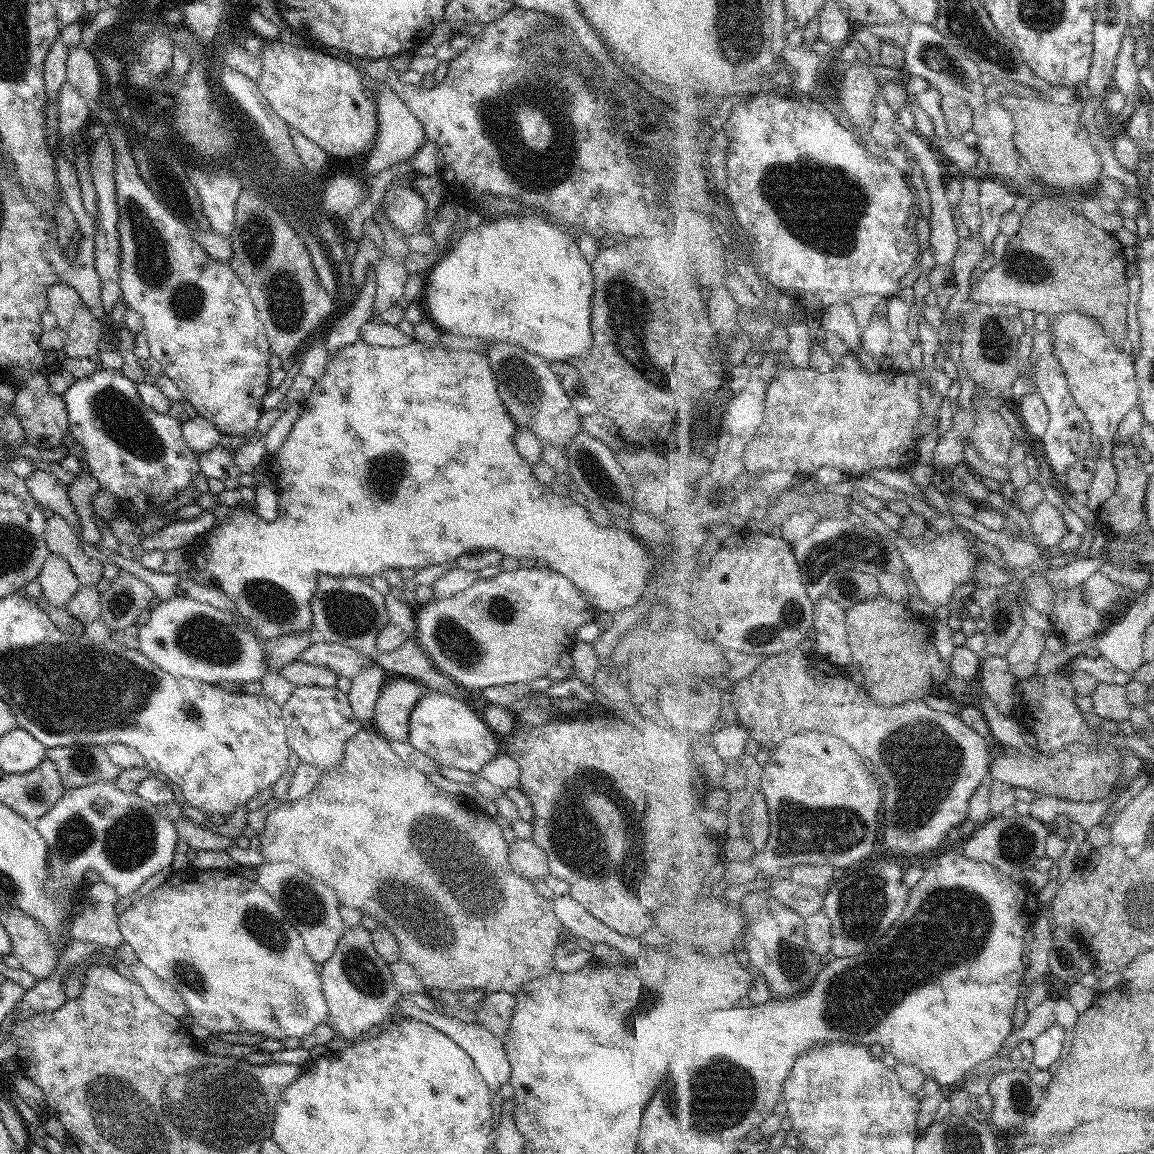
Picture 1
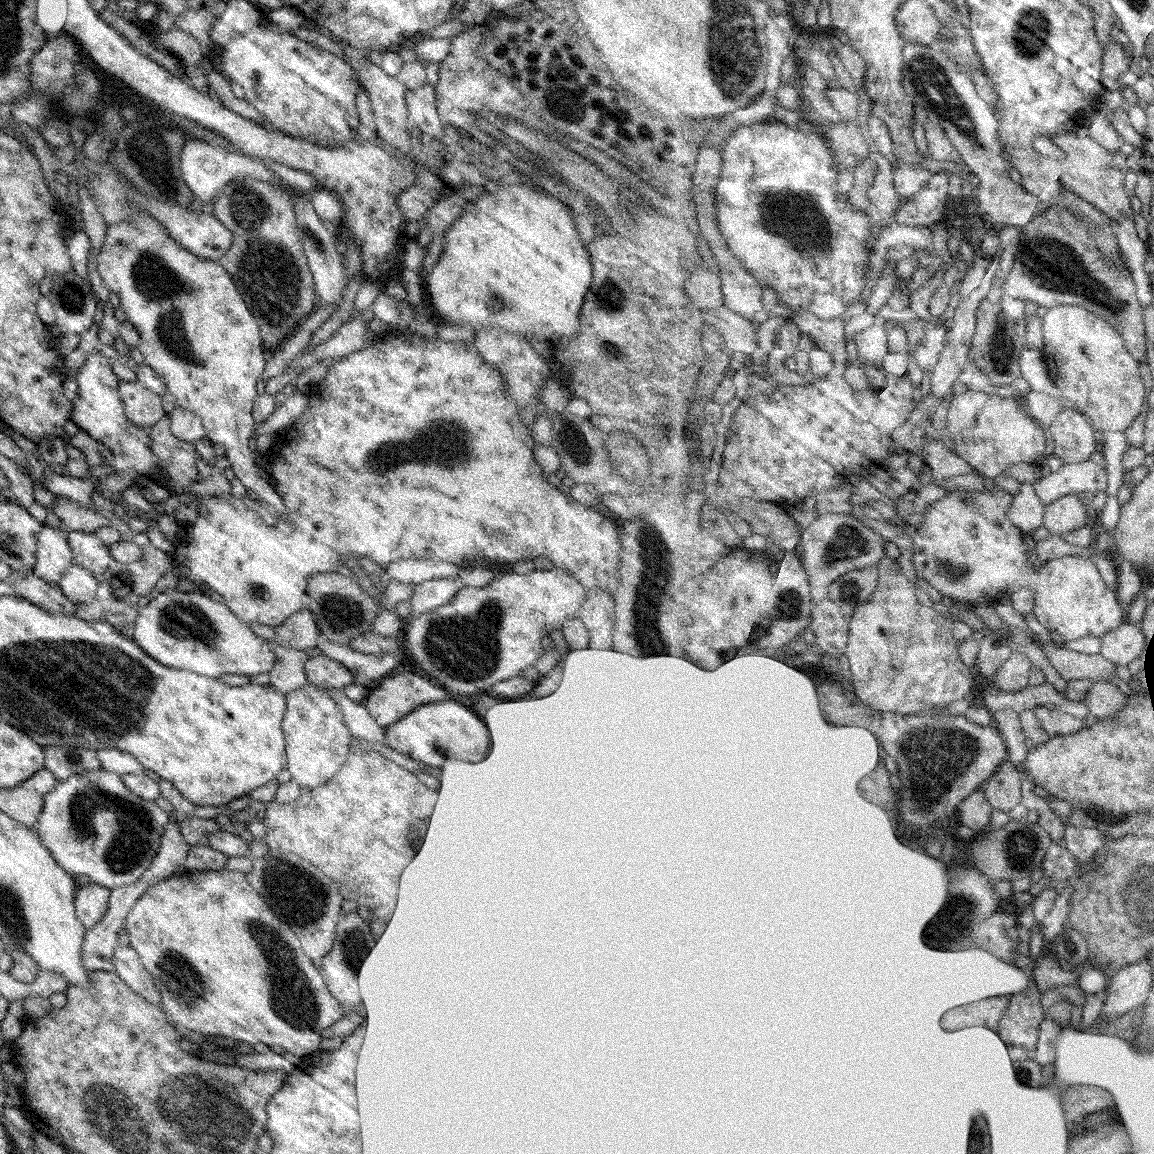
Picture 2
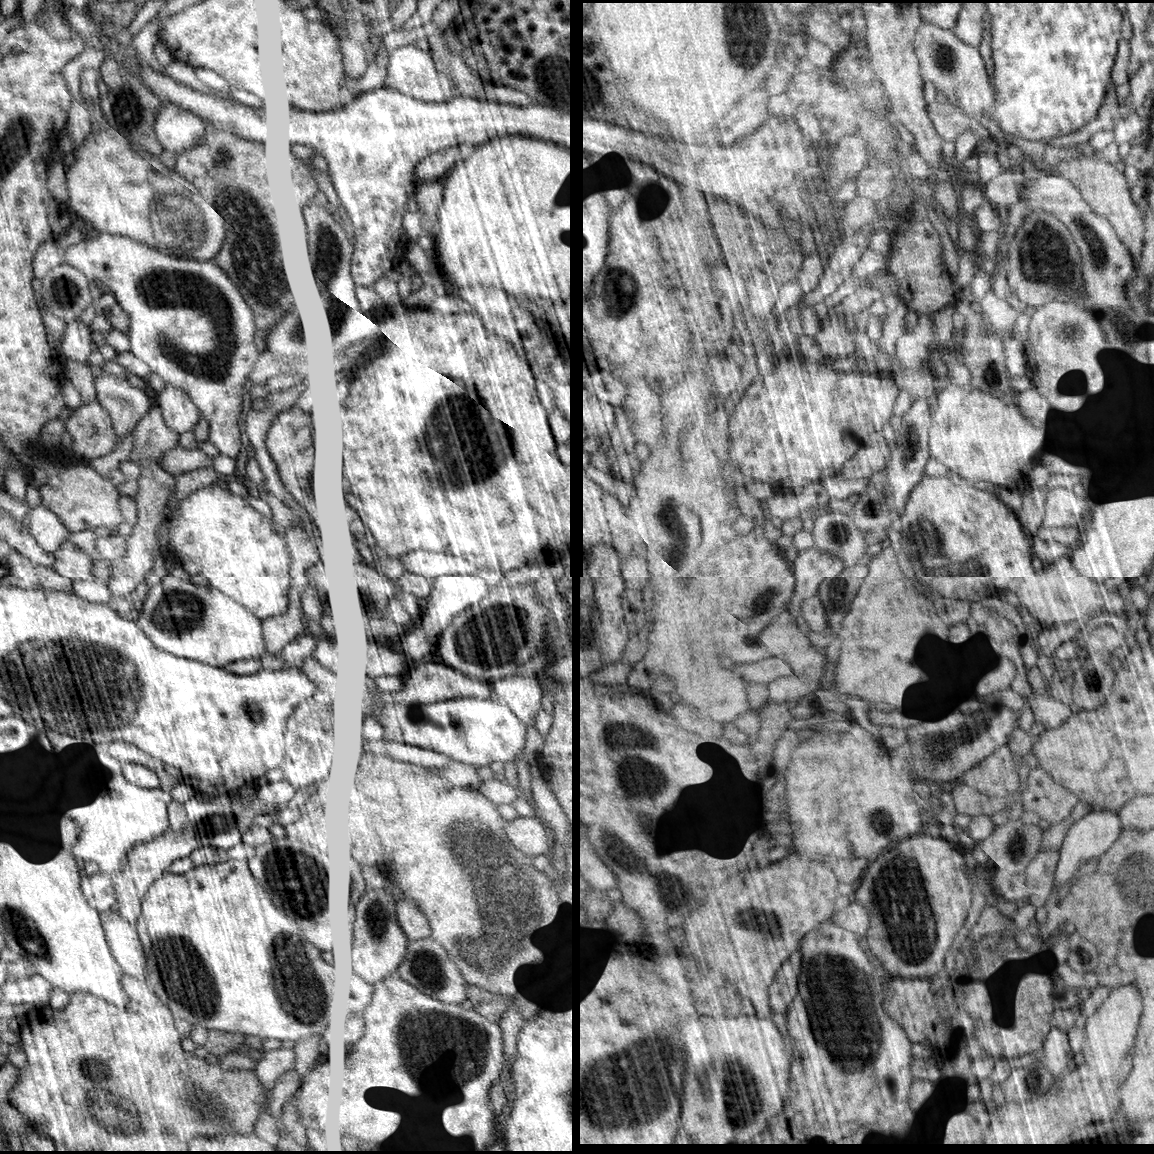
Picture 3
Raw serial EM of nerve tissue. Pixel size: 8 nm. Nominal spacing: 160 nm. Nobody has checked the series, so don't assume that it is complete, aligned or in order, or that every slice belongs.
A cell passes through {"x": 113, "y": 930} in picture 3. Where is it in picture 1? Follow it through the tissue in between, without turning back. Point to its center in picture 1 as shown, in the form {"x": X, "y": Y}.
{"x": 157, "y": 990}

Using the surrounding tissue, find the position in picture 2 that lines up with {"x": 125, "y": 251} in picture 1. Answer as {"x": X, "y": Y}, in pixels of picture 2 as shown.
{"x": 118, "y": 252}

